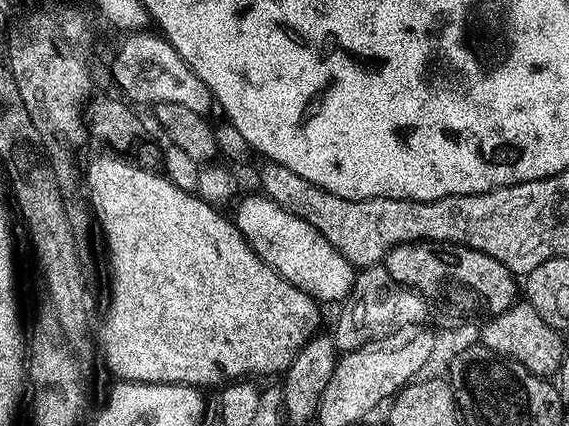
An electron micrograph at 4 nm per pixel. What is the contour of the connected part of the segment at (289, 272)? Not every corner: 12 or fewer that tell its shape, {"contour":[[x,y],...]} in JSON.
{"contour":[[262,193],[235,228],[265,265],[320,304],[356,268],[309,221]]}

